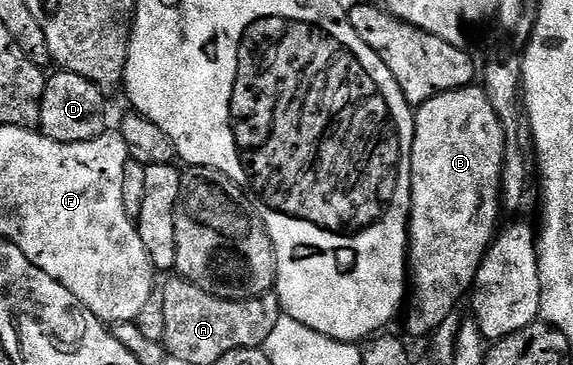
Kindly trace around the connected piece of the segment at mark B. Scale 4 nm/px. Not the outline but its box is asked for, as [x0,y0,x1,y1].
[406,84,505,338]

